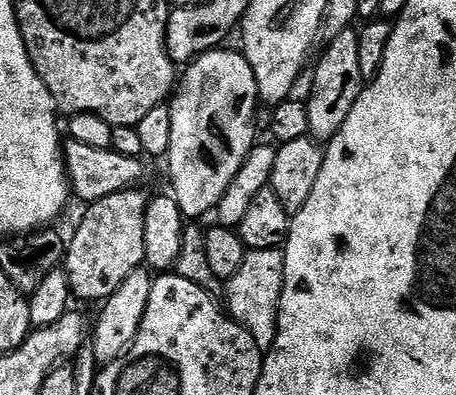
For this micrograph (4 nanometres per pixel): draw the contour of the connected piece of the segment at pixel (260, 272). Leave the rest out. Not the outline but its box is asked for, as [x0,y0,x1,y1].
[225,248,285,353]

